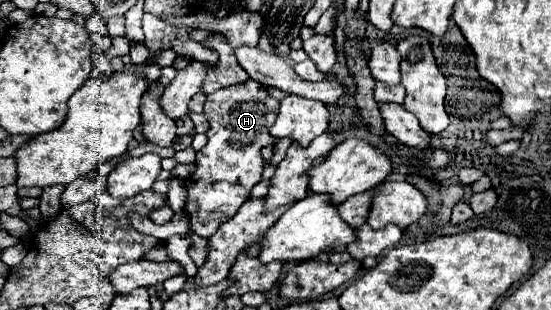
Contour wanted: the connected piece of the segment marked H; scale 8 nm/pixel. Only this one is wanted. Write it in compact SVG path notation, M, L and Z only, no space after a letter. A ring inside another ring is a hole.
M253 79L215 91L205 101L205 117L209 121L209 143L197 151L197 171L185 181L189 199L185 211L191 229L199 237L211 237L221 223L231 219L237 209L247 201L255 183L261 181L263 157L261 147L275 145L269 127L275 123L279 101Z

